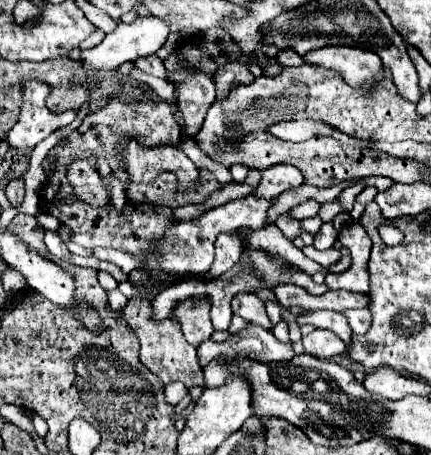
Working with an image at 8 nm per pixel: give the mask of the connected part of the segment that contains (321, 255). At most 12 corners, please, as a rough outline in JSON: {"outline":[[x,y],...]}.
{"outline":[[304,246],[310,260],[330,266],[340,258],[336,248],[316,250],[314,246]]}

